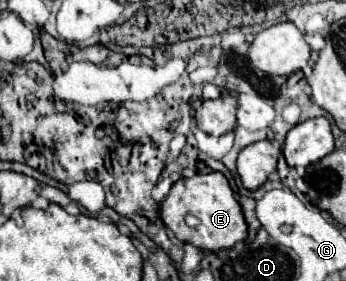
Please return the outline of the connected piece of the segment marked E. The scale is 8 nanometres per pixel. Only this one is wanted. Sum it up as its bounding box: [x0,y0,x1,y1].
[161,173,247,251]

